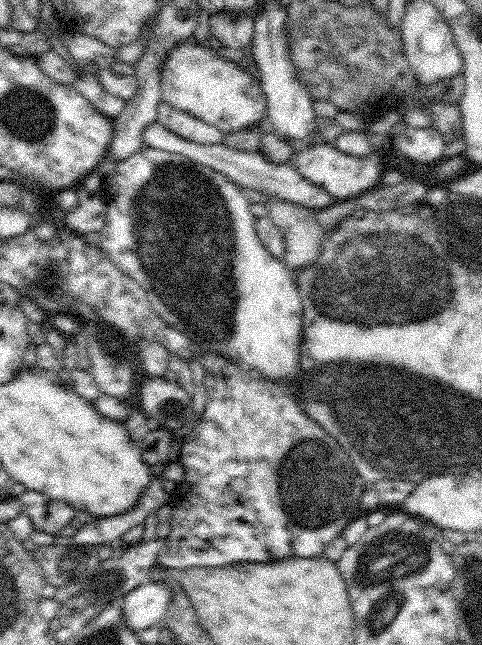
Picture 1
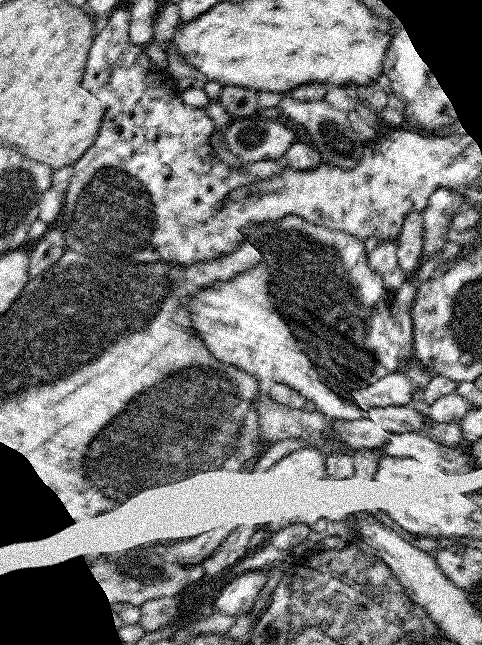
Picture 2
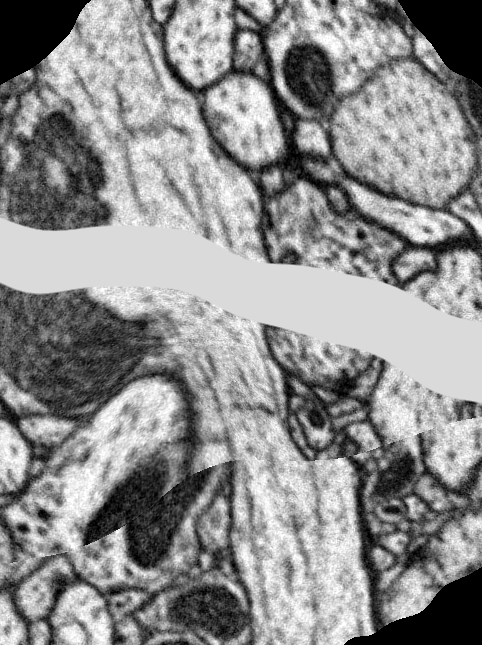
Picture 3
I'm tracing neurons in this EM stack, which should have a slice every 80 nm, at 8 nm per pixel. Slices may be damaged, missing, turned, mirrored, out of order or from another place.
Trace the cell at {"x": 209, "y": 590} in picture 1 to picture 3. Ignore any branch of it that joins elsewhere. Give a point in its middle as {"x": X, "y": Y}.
{"x": 407, "y": 132}

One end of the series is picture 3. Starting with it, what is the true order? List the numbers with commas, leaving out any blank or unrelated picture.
3, 2, 1

